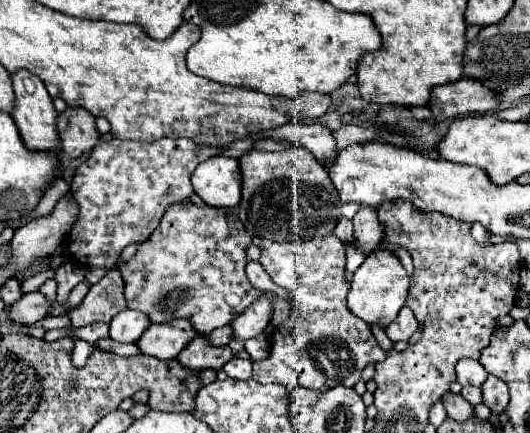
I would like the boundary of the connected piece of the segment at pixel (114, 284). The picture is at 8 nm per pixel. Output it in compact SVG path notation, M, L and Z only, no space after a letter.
M111 268L97 284L89 288L85 300L75 310L69 310L69 320L73 326L111 322L113 316L123 310L127 310L123 296L123 278L117 268Z

